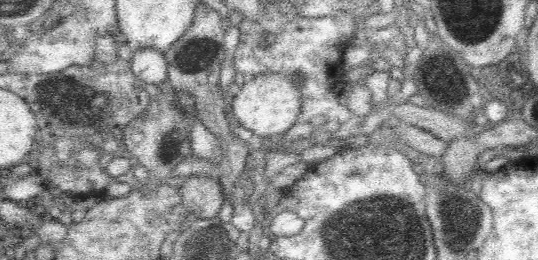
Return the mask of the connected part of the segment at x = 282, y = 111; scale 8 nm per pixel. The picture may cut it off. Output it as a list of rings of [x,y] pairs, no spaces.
[[[266,72],[258,74],[246,84],[234,92],[232,96],[234,104],[234,118],[238,120],[238,126],[252,130],[256,138],[270,138],[274,134],[288,134],[288,130],[298,122],[300,118],[300,94],[296,88],[296,82],[290,78],[290,74],[278,74],[278,72]]]

